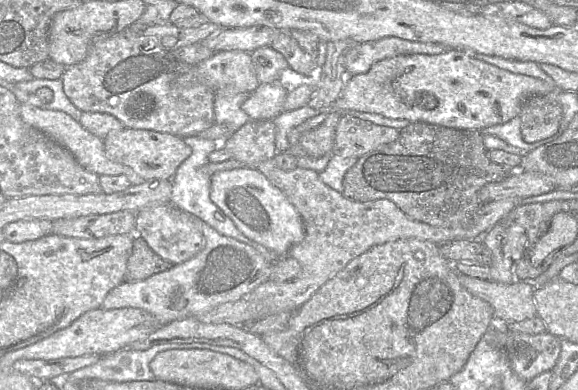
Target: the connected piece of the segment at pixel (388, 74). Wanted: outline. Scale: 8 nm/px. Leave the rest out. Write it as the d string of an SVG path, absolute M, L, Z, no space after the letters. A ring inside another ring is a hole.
M452 48L437 55L399 55L376 63L366 73L348 76L342 94L329 108L326 120L317 128L304 133L299 144L303 155L309 157L318 158L333 153L338 123L348 112L376 113L411 123L426 122L448 128L482 131L520 115L523 104L530 97L543 96L551 91L551 87L538 78L498 68L467 55L464 50Z

